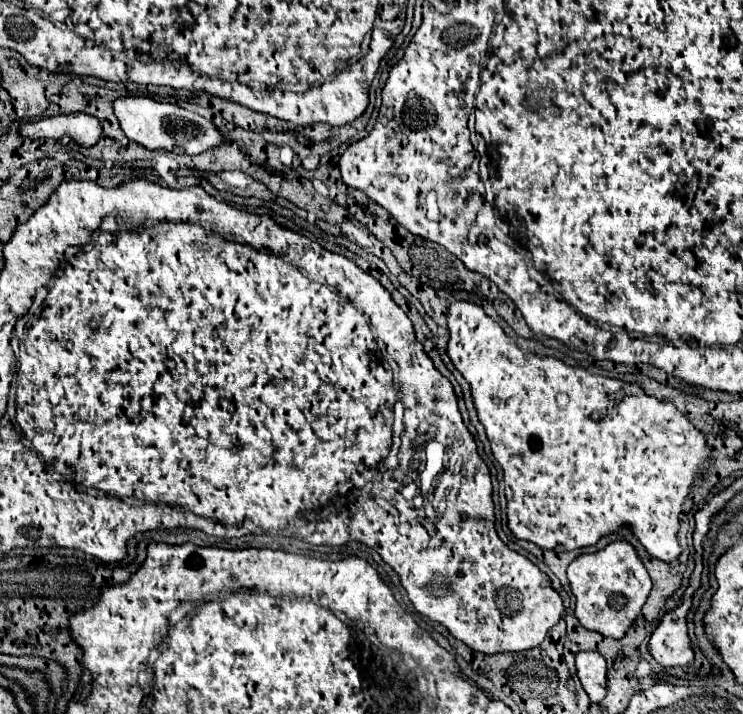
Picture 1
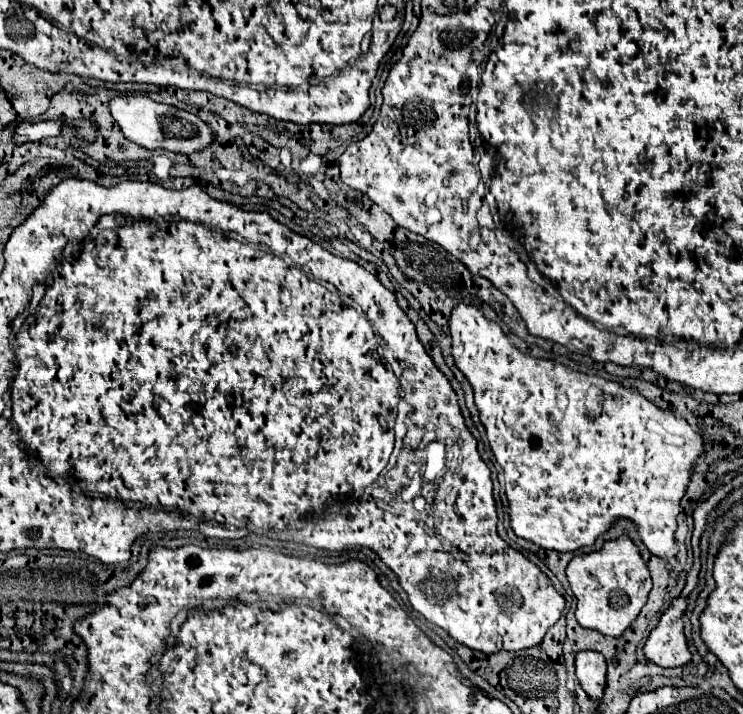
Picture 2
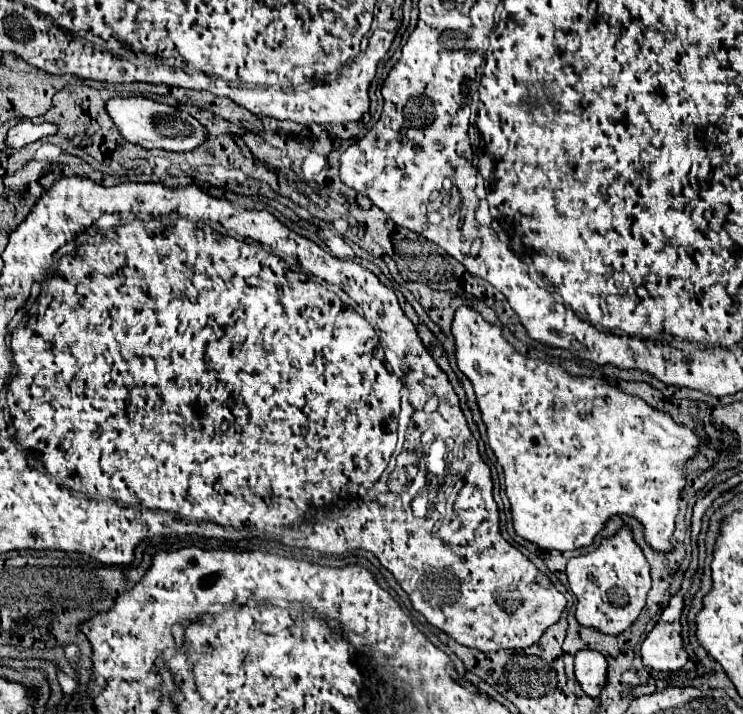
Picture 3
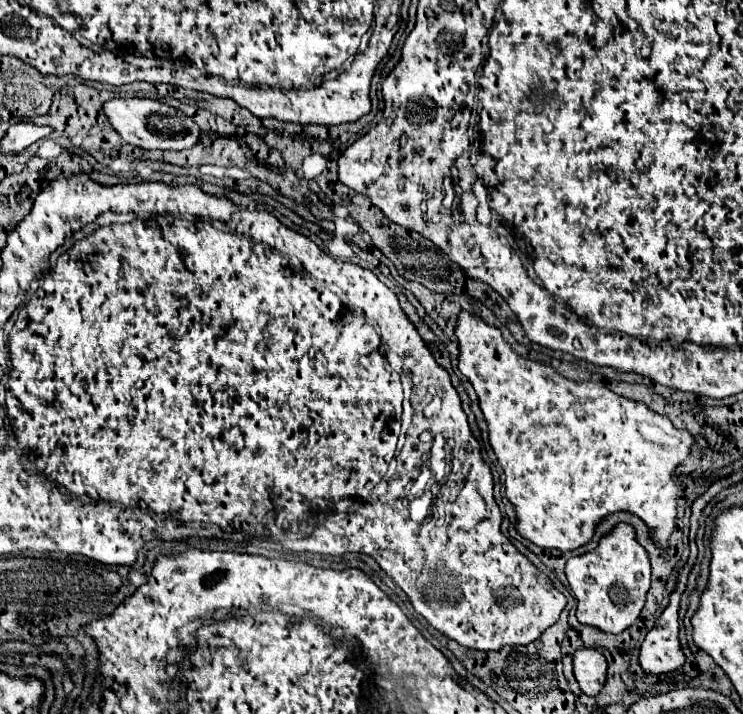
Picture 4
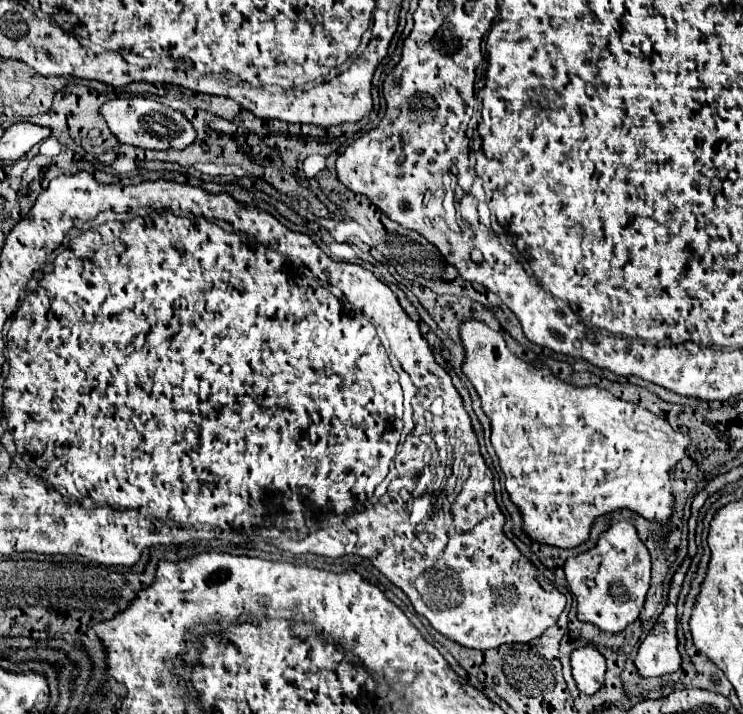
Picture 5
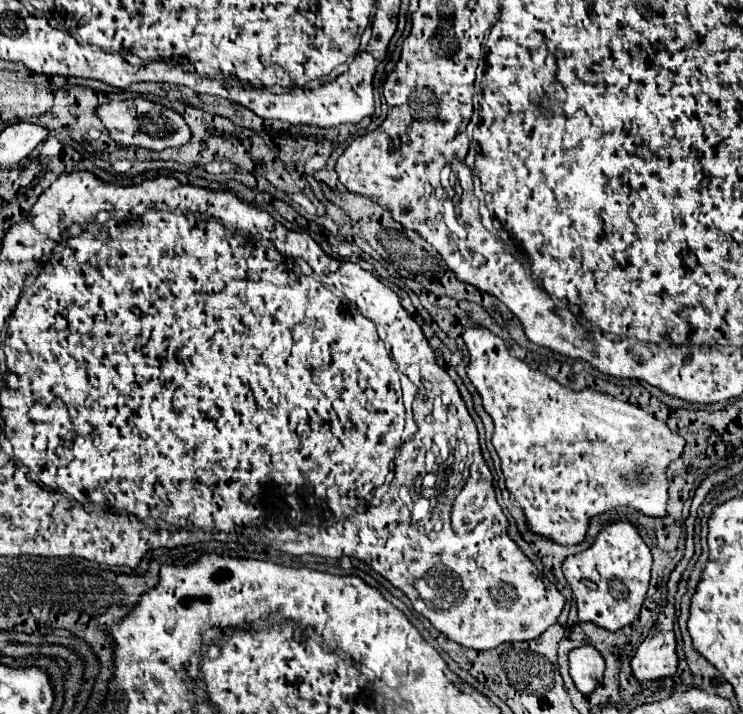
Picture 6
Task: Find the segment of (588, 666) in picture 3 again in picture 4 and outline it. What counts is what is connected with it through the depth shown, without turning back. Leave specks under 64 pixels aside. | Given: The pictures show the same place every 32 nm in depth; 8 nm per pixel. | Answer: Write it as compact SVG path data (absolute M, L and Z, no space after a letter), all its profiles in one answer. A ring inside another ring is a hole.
M580 648L572 656L572 664L580 690L588 696L596 696L606 680L606 658L594 648Z

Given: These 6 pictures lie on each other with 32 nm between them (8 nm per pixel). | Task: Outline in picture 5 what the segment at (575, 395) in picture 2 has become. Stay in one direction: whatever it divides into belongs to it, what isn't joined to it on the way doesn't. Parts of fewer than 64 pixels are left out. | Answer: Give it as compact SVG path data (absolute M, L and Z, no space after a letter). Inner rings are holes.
M468 320L462 324L462 330L460 330L460 338L464 342L464 348L466 348L466 356L464 356L464 364L462 364L462 372L466 374L466 378L472 382L472 386L476 388L478 396L482 398L482 410L486 412L486 416L490 418L492 422L492 436L490 436L490 442L500 458L500 468L504 470L504 476L506 476L506 490L510 494L510 500L520 508L522 512L522 518L524 518L524 530L526 534L536 540L536 542L542 542L542 544L552 544L552 546L560 546L560 548L572 548L572 546L578 546L582 542L588 540L588 534L590 534L590 526L594 522L596 516L600 514L606 514L606 512L612 512L616 508L630 508L630 510L636 510L640 516L644 516L646 520L654 520L654 522L660 522L664 526L668 526L668 520L670 520L670 512L672 512L672 492L670 492L670 484L668 484L668 470L684 458L684 450L688 446L688 438L680 432L674 432L670 428L670 424L664 420L664 418L658 418L656 414L644 410L642 406L638 404L632 404L632 402L624 402L616 396L612 396L608 390L602 390L598 386L586 386L586 388L574 388L570 384L564 384L560 382L556 376L552 376L550 370L538 370L534 366L530 366L528 362L520 360L518 356L514 356L502 334L500 332L494 332L490 330L486 324L482 322L476 322L476 320Z

